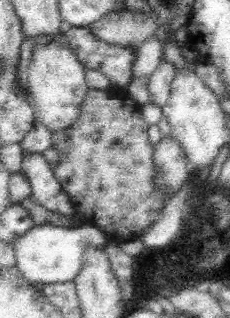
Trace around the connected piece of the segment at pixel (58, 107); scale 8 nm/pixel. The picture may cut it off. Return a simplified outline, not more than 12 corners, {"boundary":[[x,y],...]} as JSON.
{"boundary":[[64,41],[32,48],[34,116],[52,134],[74,126],[86,68]]}

